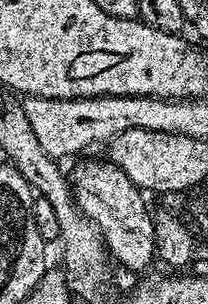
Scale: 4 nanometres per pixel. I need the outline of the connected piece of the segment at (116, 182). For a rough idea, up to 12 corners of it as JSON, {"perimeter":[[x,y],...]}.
{"perimeter":[[115,165],[70,170],[76,205],[135,273],[156,260],[144,190]]}

